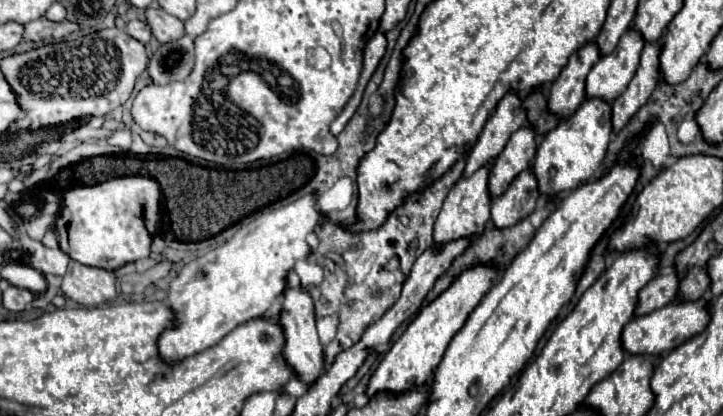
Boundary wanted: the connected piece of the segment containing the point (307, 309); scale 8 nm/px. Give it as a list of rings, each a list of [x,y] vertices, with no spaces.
[[[289,272],[289,284],[287,284],[287,290],[285,290],[285,302],[281,306],[279,320],[285,328],[285,338],[287,338],[285,358],[289,360],[289,366],[297,372],[299,380],[311,384],[325,370],[325,360],[323,360],[323,350],[321,350],[321,344],[319,344],[317,328],[315,328],[313,300],[311,300],[309,294],[297,292],[297,274],[295,272]]]

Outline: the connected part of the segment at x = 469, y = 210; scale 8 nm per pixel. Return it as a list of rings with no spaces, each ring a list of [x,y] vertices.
[[[483,166],[479,168],[473,176],[469,178],[461,178],[449,192],[449,196],[443,202],[443,208],[437,216],[435,222],[435,232],[433,238],[437,244],[443,244],[445,240],[455,240],[457,236],[473,236],[477,238],[483,228],[485,222],[489,220],[489,210],[491,210],[491,196],[489,196],[489,170],[491,166]]]

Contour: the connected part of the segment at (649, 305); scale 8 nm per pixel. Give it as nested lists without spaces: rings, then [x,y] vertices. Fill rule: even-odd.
[[[667,274],[667,276],[657,276],[653,278],[641,292],[639,292],[639,304],[637,304],[637,316],[649,314],[657,308],[663,308],[677,296],[679,288],[679,278],[677,274]]]

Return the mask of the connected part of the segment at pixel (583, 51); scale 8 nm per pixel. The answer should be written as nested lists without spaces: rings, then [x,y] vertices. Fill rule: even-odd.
[[[595,40],[581,46],[571,54],[567,66],[561,70],[559,78],[553,82],[549,92],[549,110],[561,116],[569,116],[577,104],[585,100],[585,78],[593,64],[601,58],[601,50]]]

